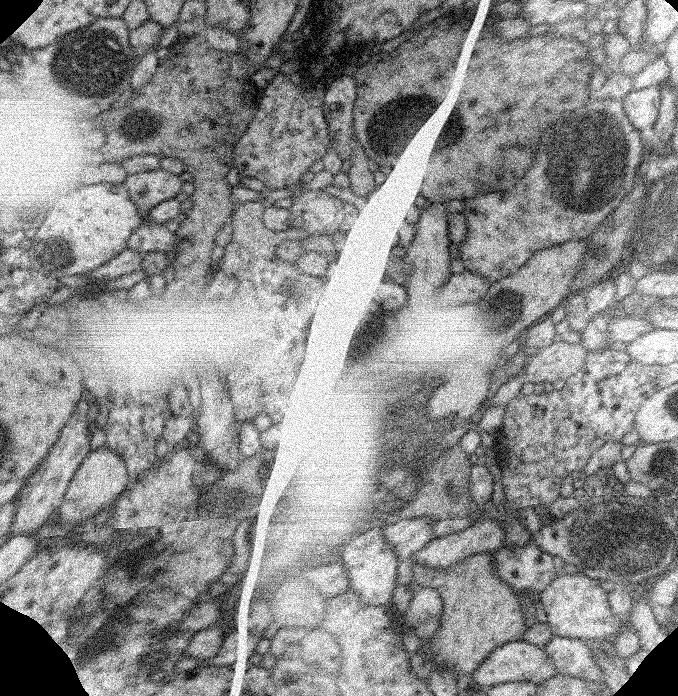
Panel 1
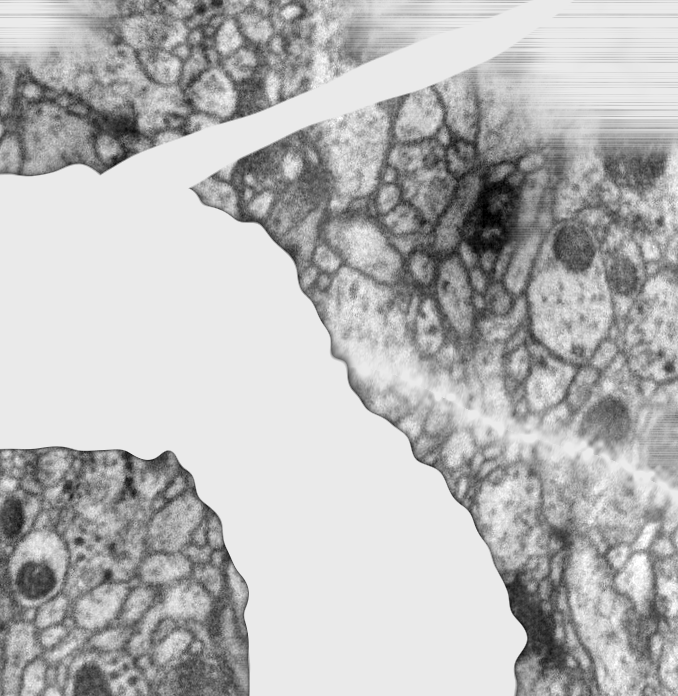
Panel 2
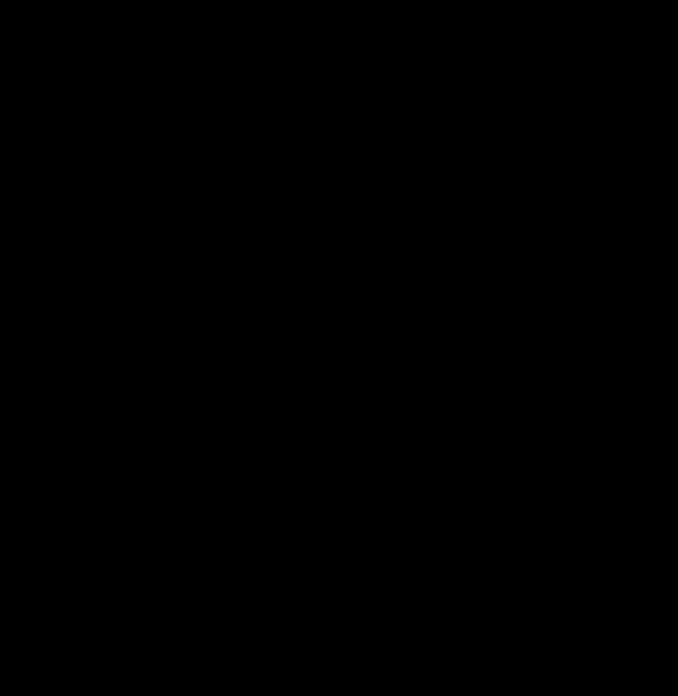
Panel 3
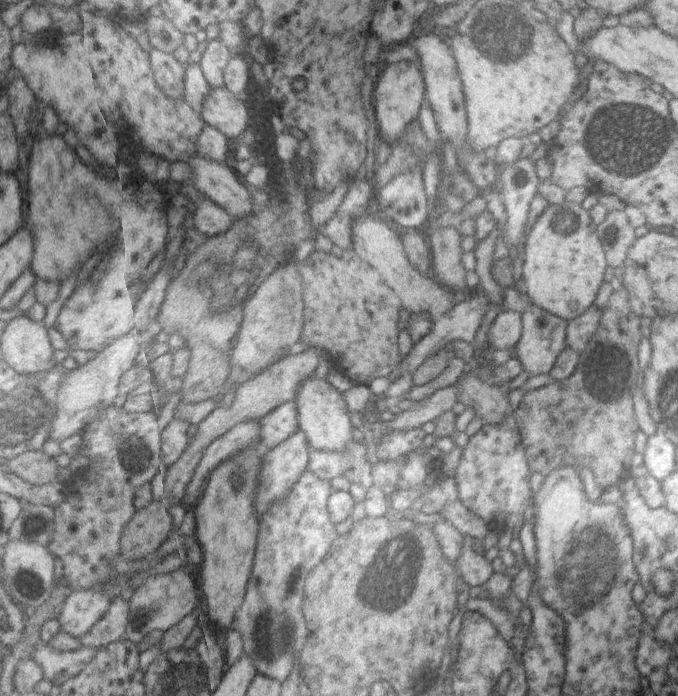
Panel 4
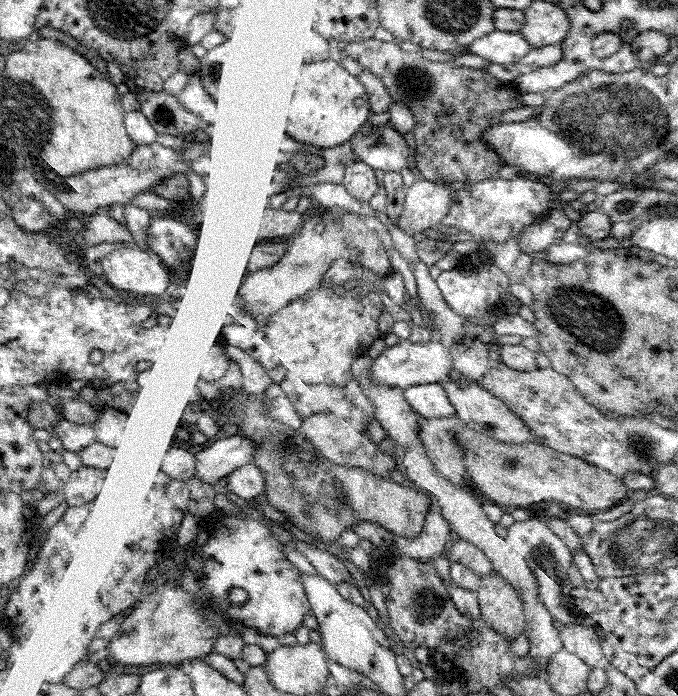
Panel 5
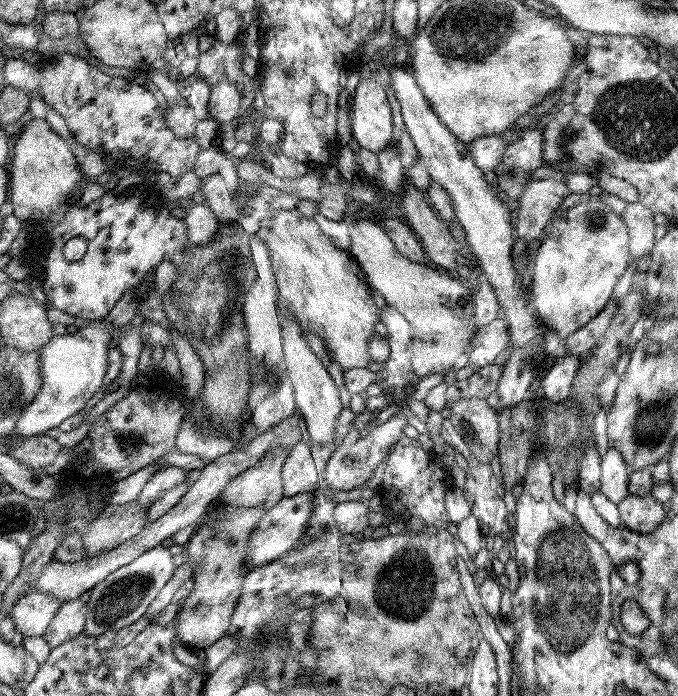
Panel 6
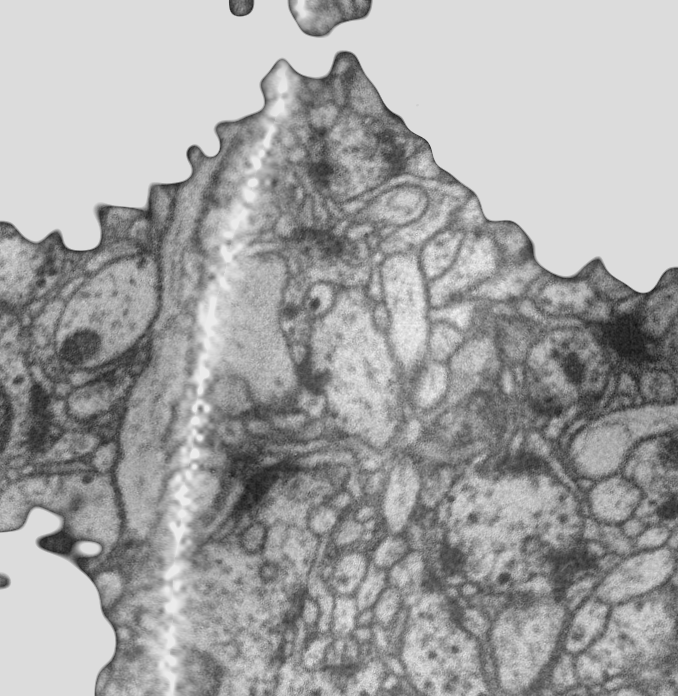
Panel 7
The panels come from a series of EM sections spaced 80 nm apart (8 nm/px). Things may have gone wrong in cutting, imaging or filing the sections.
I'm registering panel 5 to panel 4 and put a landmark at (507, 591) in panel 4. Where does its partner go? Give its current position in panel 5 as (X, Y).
(619, 197)

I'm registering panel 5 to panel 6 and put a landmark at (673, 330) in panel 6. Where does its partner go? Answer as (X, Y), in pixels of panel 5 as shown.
(382, 5)

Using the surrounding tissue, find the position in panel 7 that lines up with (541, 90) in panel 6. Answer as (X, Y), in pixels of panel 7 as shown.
(26, 488)

